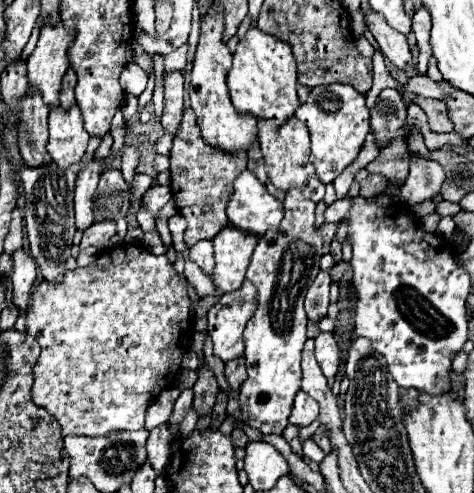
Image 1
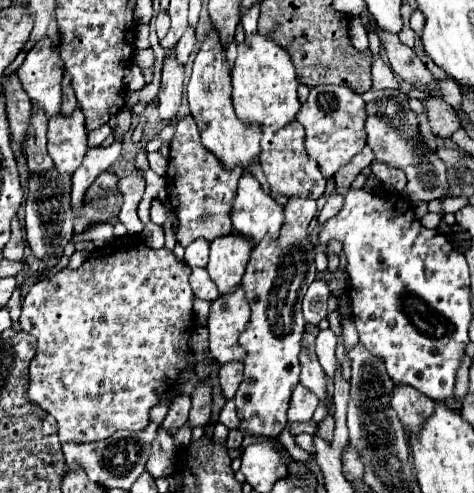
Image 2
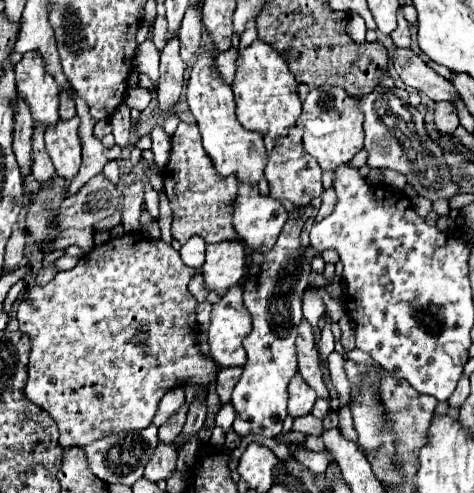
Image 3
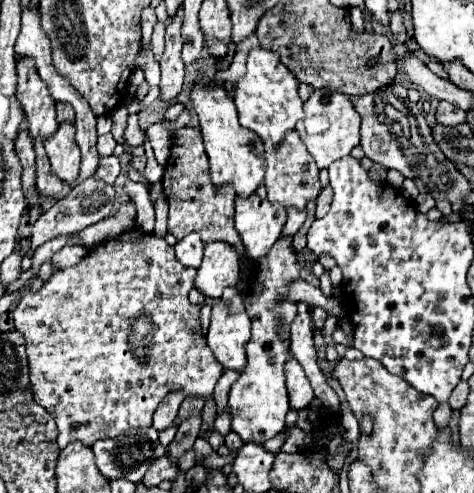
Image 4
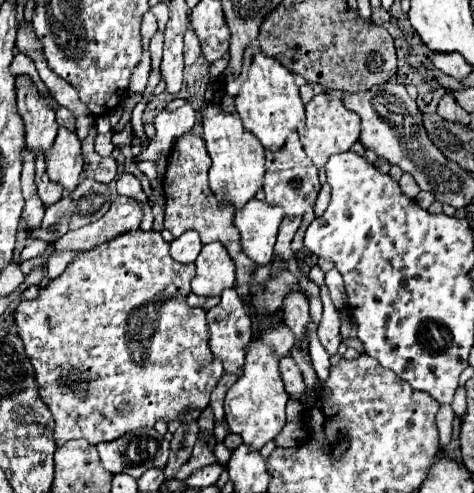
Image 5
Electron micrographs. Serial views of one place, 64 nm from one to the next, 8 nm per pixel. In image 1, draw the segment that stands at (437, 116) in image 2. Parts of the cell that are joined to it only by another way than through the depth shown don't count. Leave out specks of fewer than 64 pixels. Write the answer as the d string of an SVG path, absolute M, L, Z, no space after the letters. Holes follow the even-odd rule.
M416 96L414 104L418 104L426 112L432 132L452 132L452 122L448 120L448 112L446 112L442 100Z

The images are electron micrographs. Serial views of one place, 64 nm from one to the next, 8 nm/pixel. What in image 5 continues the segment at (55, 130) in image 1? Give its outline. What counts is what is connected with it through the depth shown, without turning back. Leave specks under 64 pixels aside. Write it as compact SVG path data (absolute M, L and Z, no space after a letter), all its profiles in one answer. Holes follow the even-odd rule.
M60 126L58 136L46 154L46 160L48 160L48 176L52 178L52 182L62 184L64 190L72 192L80 182L82 172L82 150L80 142L76 140L76 134Z

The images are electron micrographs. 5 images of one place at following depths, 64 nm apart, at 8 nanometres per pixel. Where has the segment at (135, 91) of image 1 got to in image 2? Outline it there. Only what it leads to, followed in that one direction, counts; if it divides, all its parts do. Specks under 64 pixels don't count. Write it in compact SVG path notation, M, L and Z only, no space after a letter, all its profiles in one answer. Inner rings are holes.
M128 68L126 74L124 74L124 86L126 90L134 92L134 90L142 90L146 86L146 80L144 80L144 74L140 68Z

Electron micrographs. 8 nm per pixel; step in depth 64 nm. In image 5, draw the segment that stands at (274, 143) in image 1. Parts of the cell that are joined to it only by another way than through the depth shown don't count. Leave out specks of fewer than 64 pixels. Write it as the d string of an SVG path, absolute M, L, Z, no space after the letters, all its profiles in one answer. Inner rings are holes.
M290 132L284 146L280 150L270 152L266 150L266 176L264 176L264 192L266 202L276 204L284 208L286 216L302 216L308 206L316 202L316 196L320 192L318 182L318 168L306 156L301 145L298 133Z

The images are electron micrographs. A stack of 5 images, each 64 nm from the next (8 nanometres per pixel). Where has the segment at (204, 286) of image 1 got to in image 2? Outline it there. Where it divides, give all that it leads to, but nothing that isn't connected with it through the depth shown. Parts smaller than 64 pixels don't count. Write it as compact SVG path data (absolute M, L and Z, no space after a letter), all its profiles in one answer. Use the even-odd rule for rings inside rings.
M192 268L192 270L194 272L190 274L190 286L194 290L194 295L209 302L216 300L220 295L209 275L202 272L202 268Z

